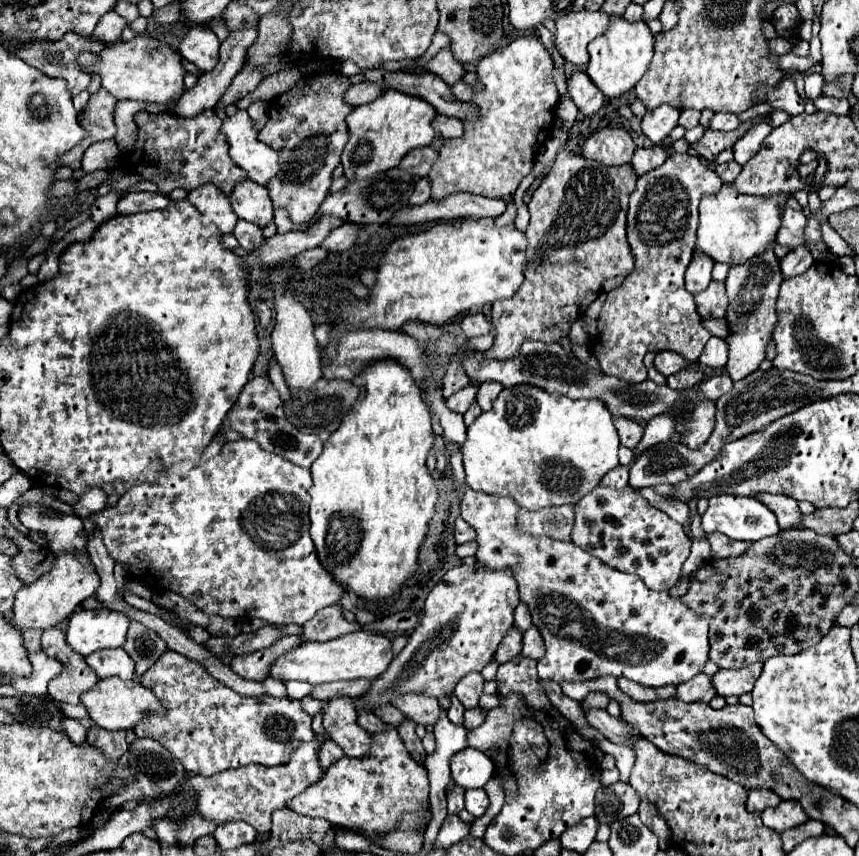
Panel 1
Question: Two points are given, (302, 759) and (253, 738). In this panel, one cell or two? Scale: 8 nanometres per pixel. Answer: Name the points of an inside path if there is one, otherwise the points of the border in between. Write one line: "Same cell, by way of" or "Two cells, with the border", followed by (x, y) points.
Two cells, with the border (229, 770), (254, 763), (265, 766), (286, 764), (286, 761), (293, 757), (297, 748), (300, 748), (302, 743), (312, 743), (315, 735)

